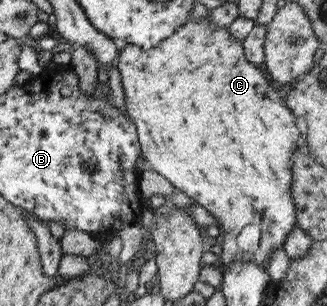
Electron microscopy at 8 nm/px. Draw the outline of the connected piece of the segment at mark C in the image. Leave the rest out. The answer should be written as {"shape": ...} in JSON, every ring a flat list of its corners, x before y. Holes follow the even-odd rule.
{"shape":[[201,18,198,20,187,20,185,24,181,24,175,34,169,38,163,38,161,42,149,50,141,50,139,46,135,44,127,44,123,48,118,50,117,58,117,70,120,74,120,84,122,85,122,97,126,108,126,114,131,118,133,126,136,130,138,142,140,144,140,156,145,157,147,167,146,169,155,171,159,176,168,180,170,184,178,191,186,194,196,205,205,208,211,216,213,216,218,231,223,238,221,242,221,253,211,257,215,260,215,266,223,273,223,268,227,268,229,262,237,262,237,260,243,260,243,262,253,262,257,264,261,270,266,270,267,262,269,262,269,254,275,250,275,248,281,248,287,232,291,232,295,228,295,203,293,203,293,197,291,197,291,182,293,182,293,173,291,173,291,156,293,156,294,149,296,148,295,142,299,138,299,128,295,124,295,116,285,106,282,99,277,94,277,88,275,89,267,79,267,76,263,70,251,62,245,60,243,56,243,46,241,46,241,40,233,40,229,36,229,30,226,28,215,28,209,19],[249,224,259,226,261,230,261,236,259,239,260,248,256,250,253,255,243,256,237,248,237,234,239,231]]}

